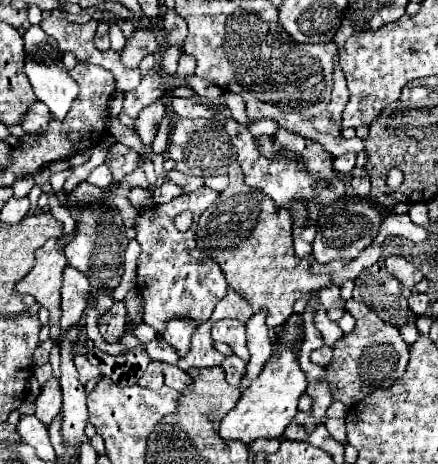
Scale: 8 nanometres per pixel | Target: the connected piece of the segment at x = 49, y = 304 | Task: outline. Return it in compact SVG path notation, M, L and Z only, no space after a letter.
M74 232L62 240L48 240L44 250L36 254L34 268L16 284L22 294L32 294L38 304L50 310L50 338L60 340L60 288L62 272L68 264L64 246L74 238Z

